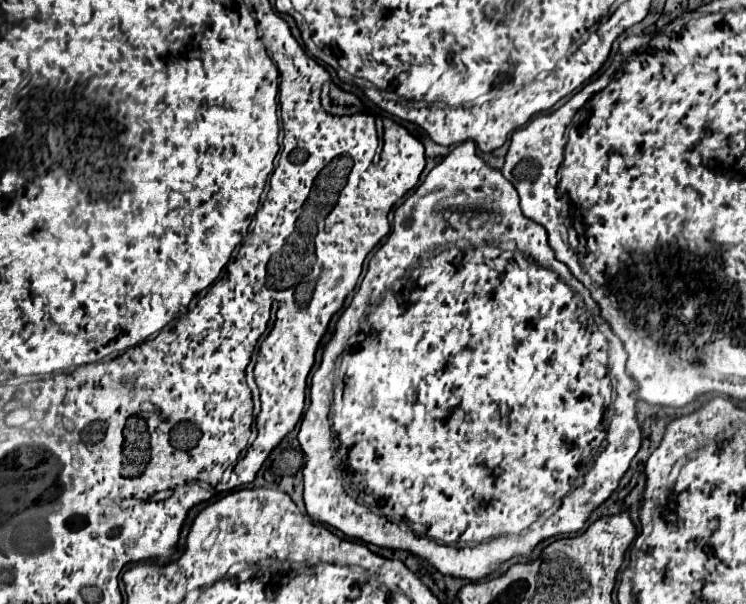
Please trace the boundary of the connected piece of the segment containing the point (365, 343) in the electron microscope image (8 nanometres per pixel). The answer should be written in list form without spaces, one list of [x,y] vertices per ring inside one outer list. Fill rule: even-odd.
[[[462,142],[460,146],[456,146],[456,148],[454,148],[454,150],[452,150],[452,152],[450,152],[450,154],[448,154],[436,168],[430,170],[430,174],[426,176],[426,180],[422,182],[422,186],[420,186],[414,194],[410,194],[410,196],[396,208],[396,212],[394,212],[394,224],[392,224],[392,230],[390,230],[390,234],[388,234],[388,238],[386,238],[388,242],[382,244],[382,246],[374,252],[374,256],[370,258],[368,274],[366,274],[366,278],[362,280],[360,290],[354,294],[350,306],[342,312],[340,320],[336,322],[334,336],[332,336],[330,342],[324,346],[324,352],[322,352],[322,364],[320,364],[320,368],[314,372],[314,376],[312,376],[312,384],[310,384],[310,406],[308,406],[308,410],[306,410],[304,418],[302,418],[302,426],[300,426],[300,432],[298,432],[298,442],[300,442],[302,454],[306,456],[302,474],[304,474],[304,504],[306,504],[306,510],[308,510],[308,516],[310,516],[310,518],[314,518],[314,520],[318,520],[318,522],[324,522],[324,524],[330,524],[330,526],[342,530],[348,538],[358,538],[358,540],[362,540],[362,542],[368,542],[368,544],[374,544],[374,546],[382,546],[382,548],[388,548],[388,550],[406,550],[406,552],[410,552],[412,556],[416,556],[418,560],[426,562],[428,566],[436,568],[440,574],[444,574],[444,576],[452,576],[452,578],[470,580],[470,582],[478,582],[478,580],[490,576],[492,572],[496,572],[496,570],[498,570],[506,560],[510,560],[512,556],[524,556],[524,558],[530,558],[532,550],[534,550],[540,542],[544,542],[544,540],[548,540],[548,538],[552,538],[552,536],[558,536],[558,534],[576,534],[576,532],[580,532],[582,526],[586,524],[586,520],[590,518],[590,514],[592,514],[604,500],[608,500],[610,494],[616,490],[620,478],[622,478],[624,472],[630,468],[630,462],[632,462],[632,458],[636,456],[636,452],[640,450],[640,444],[642,444],[642,430],[640,430],[638,420],[636,420],[636,398],[634,398],[634,392],[638,390],[638,386],[636,386],[636,382],[634,382],[634,380],[628,376],[628,372],[626,372],[626,352],[624,352],[624,346],[622,346],[620,338],[614,336],[614,332],[610,330],[610,326],[608,326],[608,324],[604,322],[604,318],[600,316],[600,308],[598,308],[598,304],[592,300],[588,288],[584,288],[584,284],[578,282],[578,280],[572,276],[572,272],[568,270],[566,264],[562,264],[562,262],[556,260],[554,250],[552,250],[550,244],[548,244],[546,230],[544,230],[540,224],[536,224],[534,220],[530,220],[530,218],[526,218],[526,216],[522,214],[516,188],[502,176],[500,170],[490,168],[482,158],[478,158],[476,152],[474,152],[474,148],[476,148],[474,142]],[[608,344],[612,344],[612,376],[610,376],[610,346],[608,346]],[[344,488],[354,488],[358,494],[364,492],[366,498],[364,498],[364,500],[362,500],[362,498],[352,500],[352,496],[348,496],[348,492],[344,492]],[[554,506],[556,506],[556,512],[554,514],[548,518],[540,517],[540,514],[544,514],[546,510],[552,510]]]

